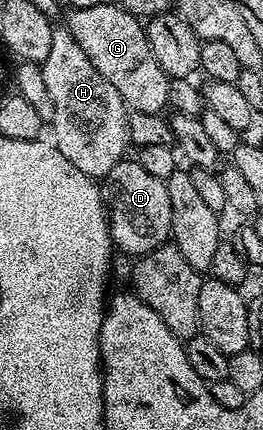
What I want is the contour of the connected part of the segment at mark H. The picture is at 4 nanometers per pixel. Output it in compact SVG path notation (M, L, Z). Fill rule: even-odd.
M65 26L55 27L49 56L41 63L41 68L45 88L53 101L54 116L49 126L53 128L54 147L76 173L102 179L124 159L124 152L129 148L129 111L117 88L93 68L92 61Z

